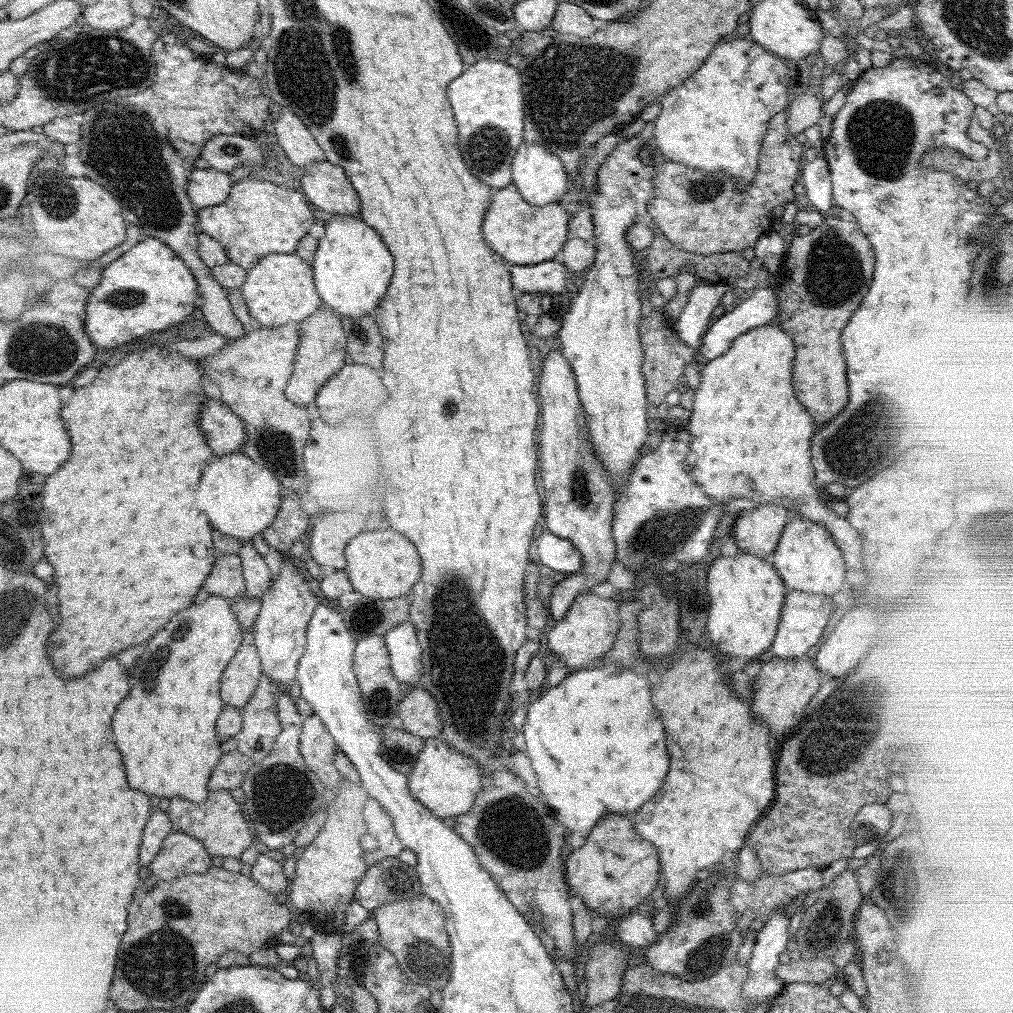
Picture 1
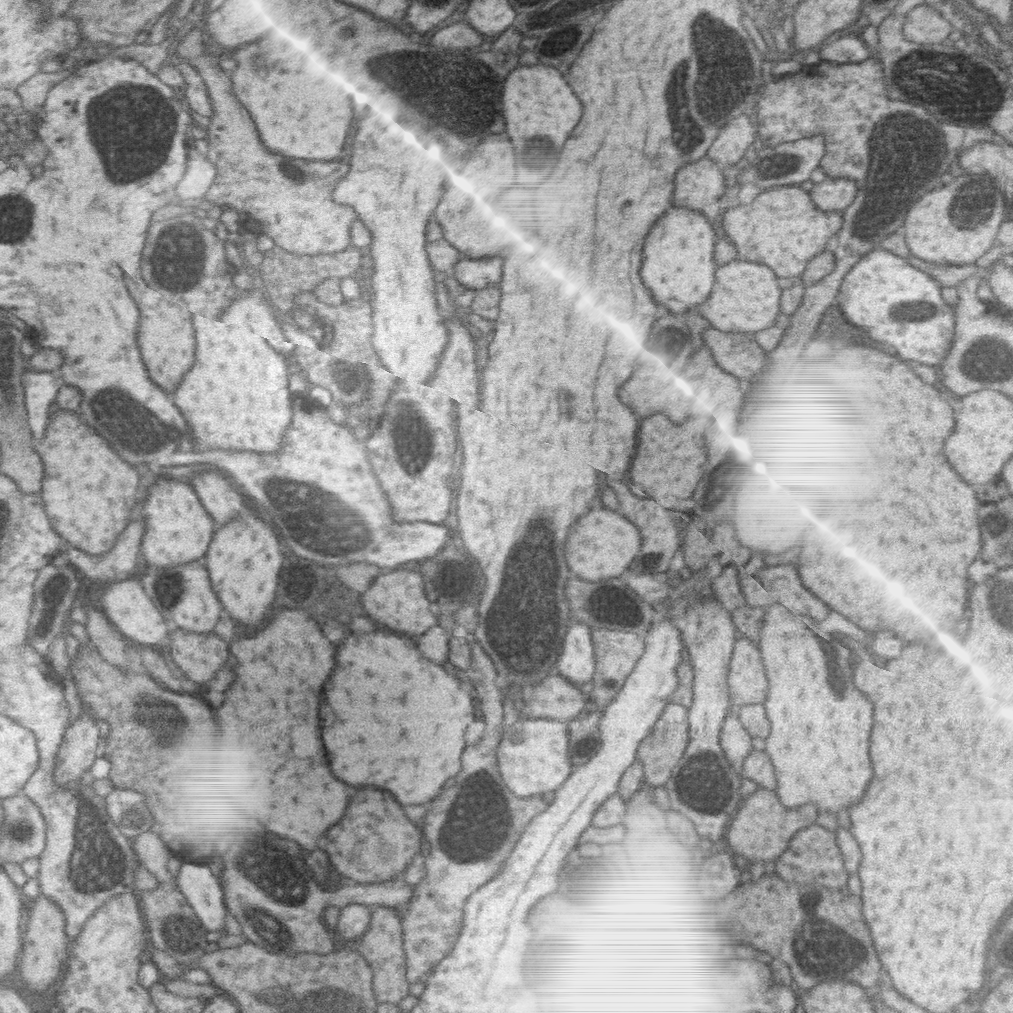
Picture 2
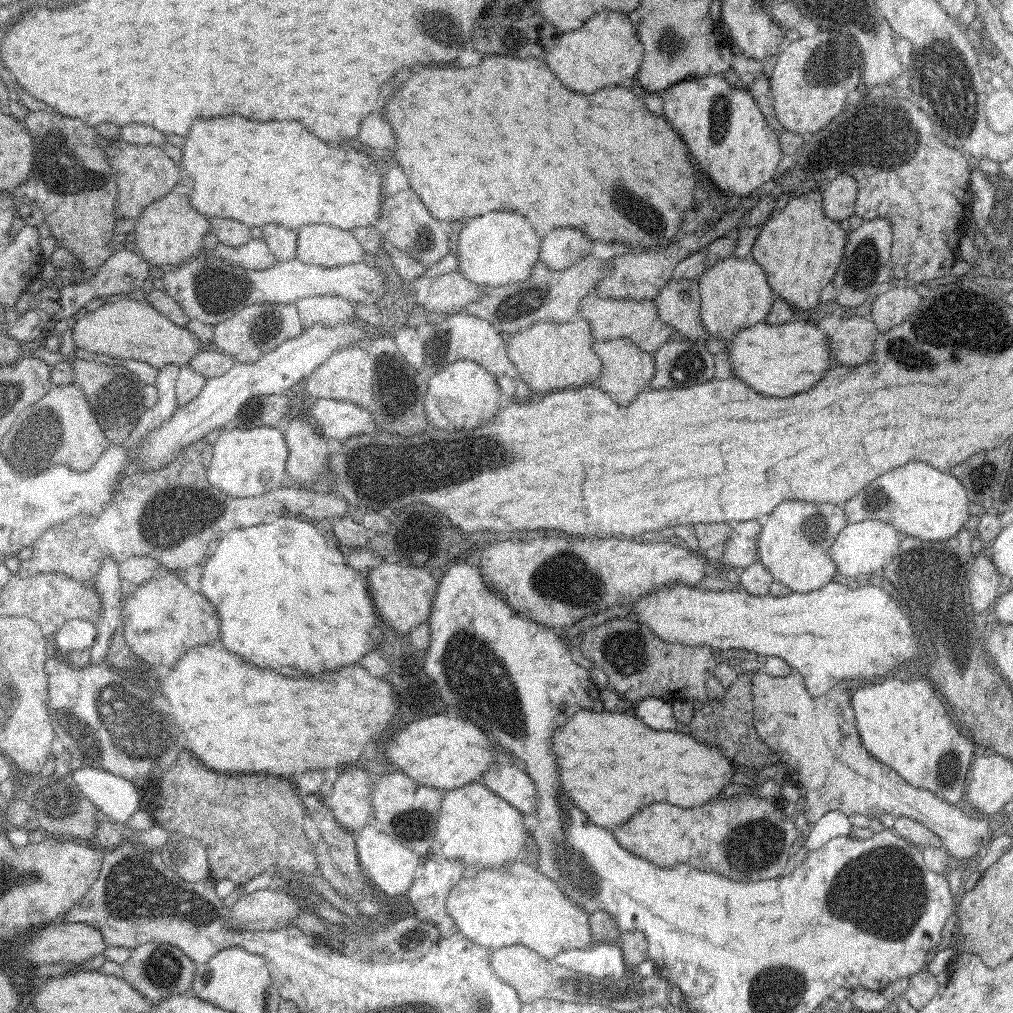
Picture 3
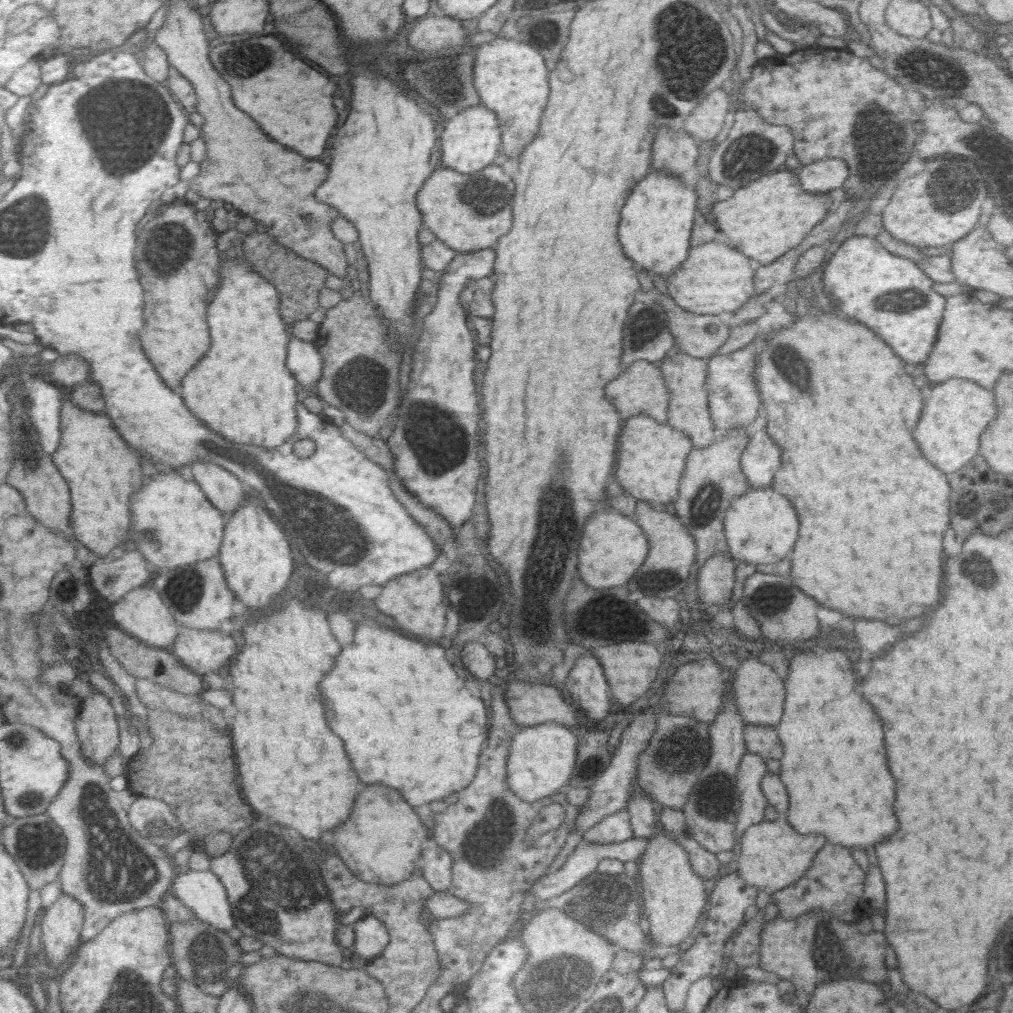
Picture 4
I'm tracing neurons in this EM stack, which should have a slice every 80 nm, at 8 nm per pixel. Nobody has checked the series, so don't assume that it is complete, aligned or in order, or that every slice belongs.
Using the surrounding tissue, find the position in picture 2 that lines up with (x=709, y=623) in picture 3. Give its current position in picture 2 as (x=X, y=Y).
(x=397, y=302)

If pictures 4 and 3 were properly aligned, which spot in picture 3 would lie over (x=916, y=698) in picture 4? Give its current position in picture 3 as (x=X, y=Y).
(x=321, y=93)

